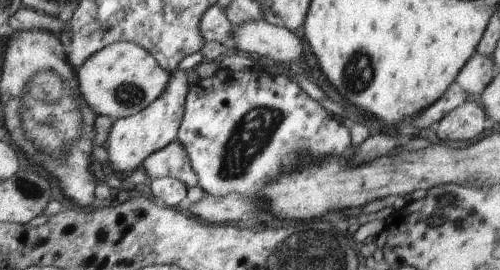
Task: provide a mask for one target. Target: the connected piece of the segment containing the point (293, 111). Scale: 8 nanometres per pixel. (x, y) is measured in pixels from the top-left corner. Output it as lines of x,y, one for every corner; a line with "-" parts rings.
260,65
234,73
219,69
211,78
192,75
176,140
187,151
190,165
198,176
198,187
206,194
220,198
231,193
253,197
286,172
302,170
309,159
340,157
351,148
348,128
329,116
296,82
285,75
269,74

